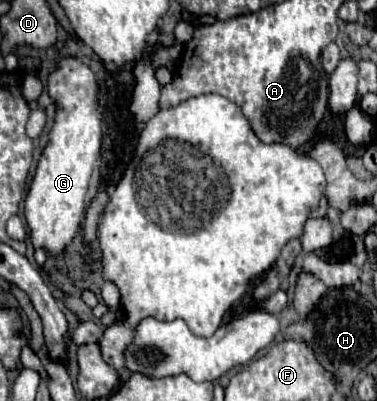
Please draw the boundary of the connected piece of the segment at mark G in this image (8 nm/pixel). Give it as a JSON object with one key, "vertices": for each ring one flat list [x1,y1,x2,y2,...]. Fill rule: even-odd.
{"vertices":[[62,58,54,72,48,76,48,96,56,104,56,114,54,114,54,124,48,134,48,144,42,150,42,156,38,160,38,168,34,174,34,180,30,184,26,202,24,202,24,214,26,222,30,228,30,238,34,246,42,246,48,254,60,254,74,238,76,230,80,228,82,216,84,216,84,196,100,154,100,144,102,144,102,130,100,130,100,118,96,110,96,76,94,72,80,62,78,58]]}

